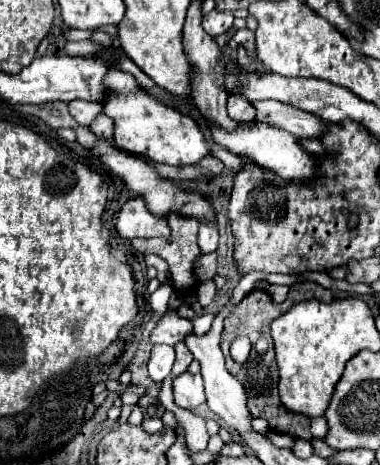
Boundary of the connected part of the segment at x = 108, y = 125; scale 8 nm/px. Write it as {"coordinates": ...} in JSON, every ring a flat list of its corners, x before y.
{"coordinates":[[101,112,99,116,95,116,95,120,91,122,89,128,91,128,91,132,93,132,95,136,105,138,105,140,113,140,113,126,115,126,115,122]]}

